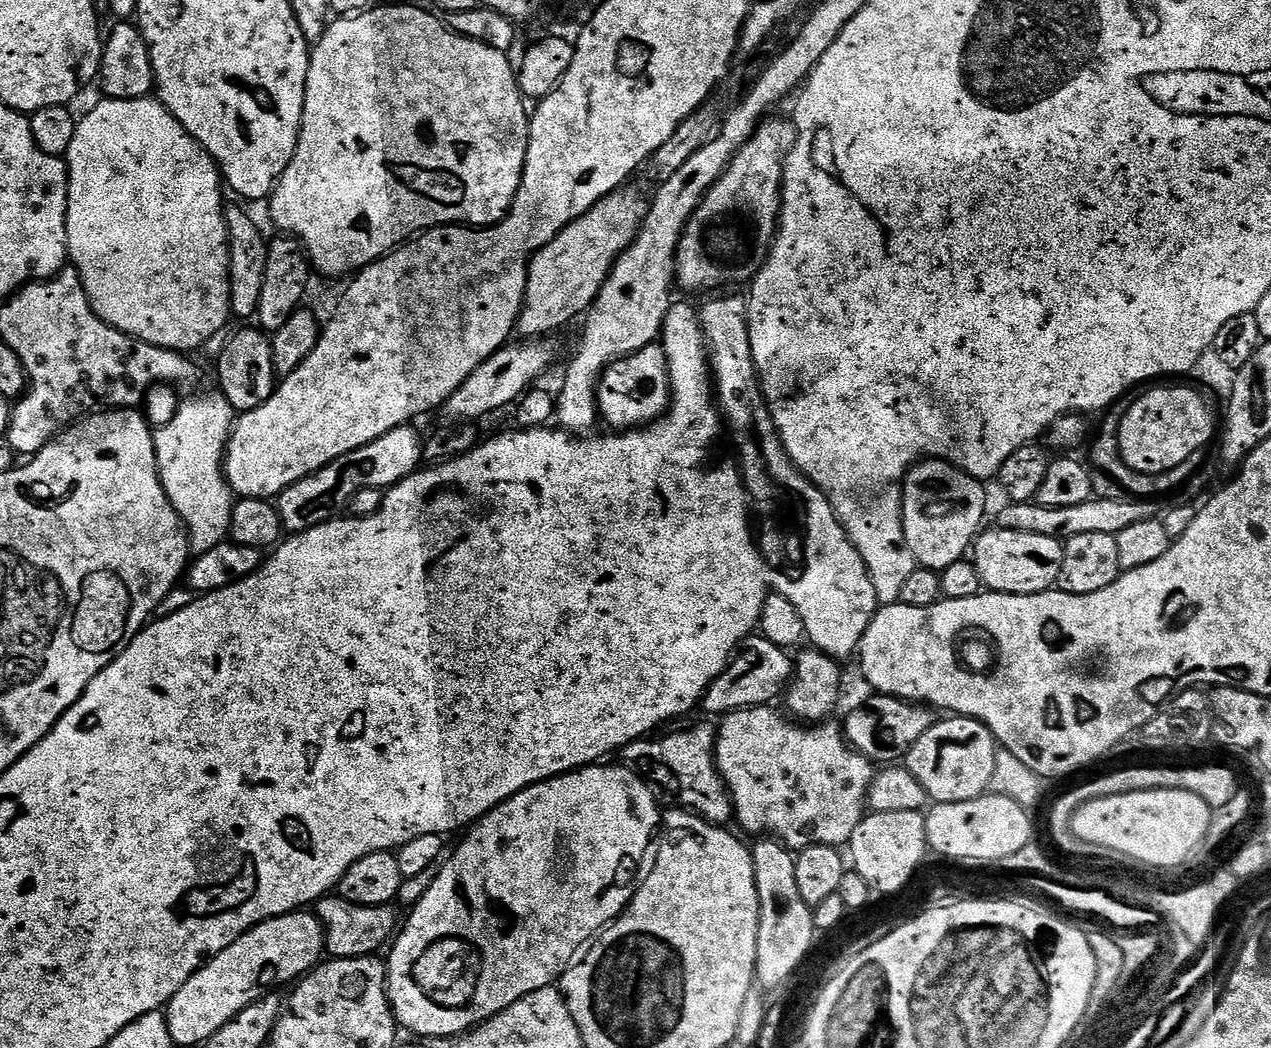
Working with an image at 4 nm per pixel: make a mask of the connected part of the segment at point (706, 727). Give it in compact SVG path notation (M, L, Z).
M715 723L696 724L693 728L684 728L681 732L668 732L665 736L635 740L622 750L623 763L633 772L643 776L649 788L657 793L665 792L676 796L681 809L687 810L709 824L727 825L733 819L732 798L728 795L719 772L716 770L716 734Z

